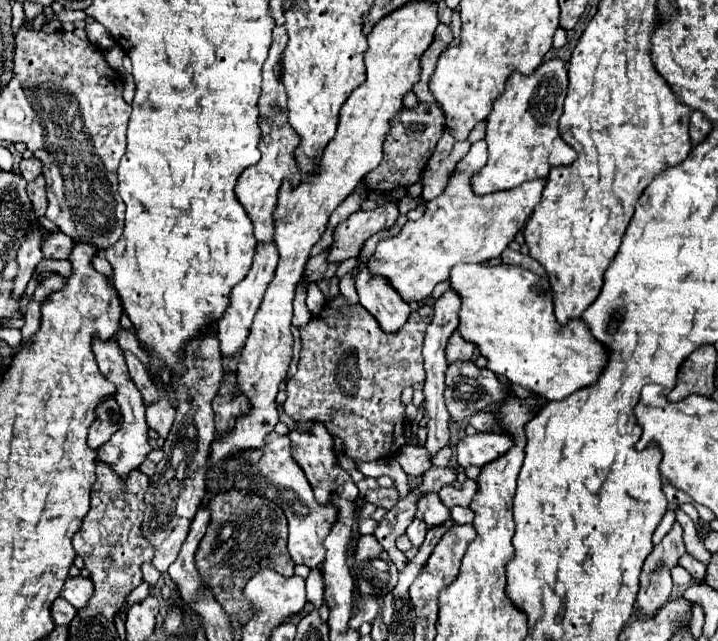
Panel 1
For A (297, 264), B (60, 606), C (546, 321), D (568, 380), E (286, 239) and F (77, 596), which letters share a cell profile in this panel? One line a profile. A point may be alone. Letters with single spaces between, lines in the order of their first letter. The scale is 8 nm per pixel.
A E
B
C D
F

